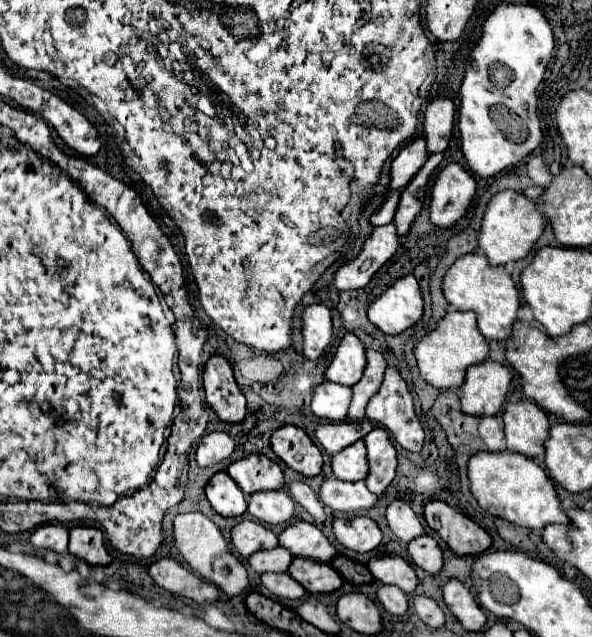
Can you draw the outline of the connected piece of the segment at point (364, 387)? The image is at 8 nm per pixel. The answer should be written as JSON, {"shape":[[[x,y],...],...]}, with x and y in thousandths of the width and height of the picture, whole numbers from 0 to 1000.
{"shape":[[[620,548],[620,579],[613,586],[613,595],[596,604],[596,630],[590,639],[590,658],[610,661],[617,658],[617,639],[623,626],[640,614],[647,601],[654,567],[640,551]]]}

